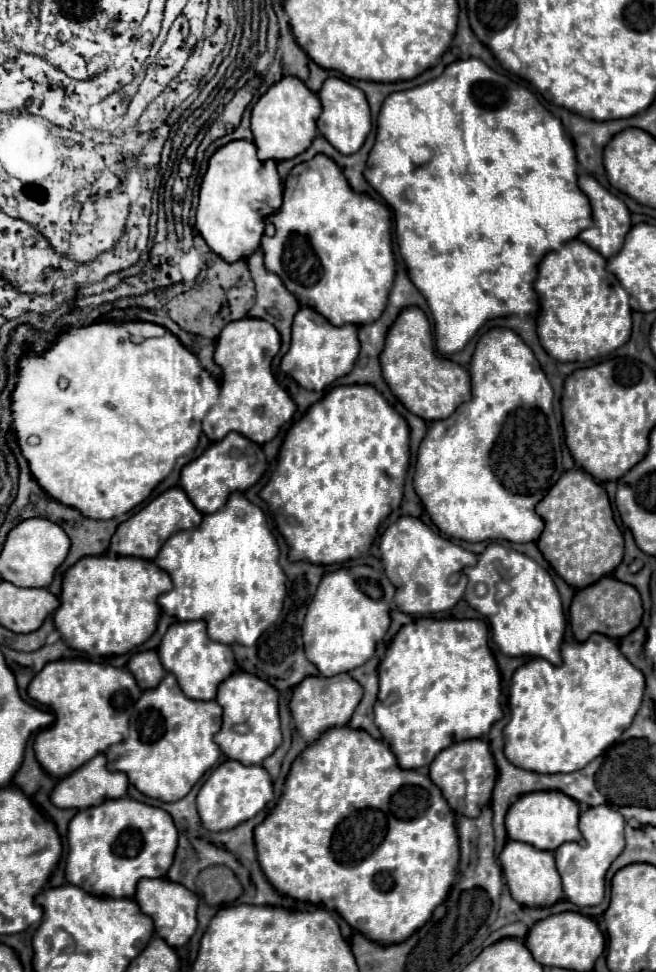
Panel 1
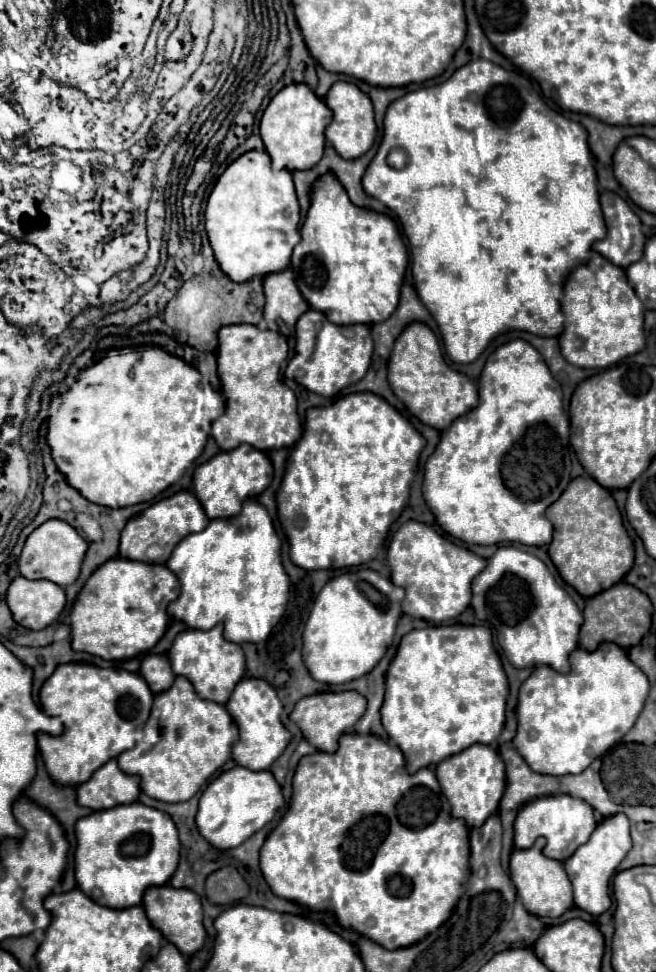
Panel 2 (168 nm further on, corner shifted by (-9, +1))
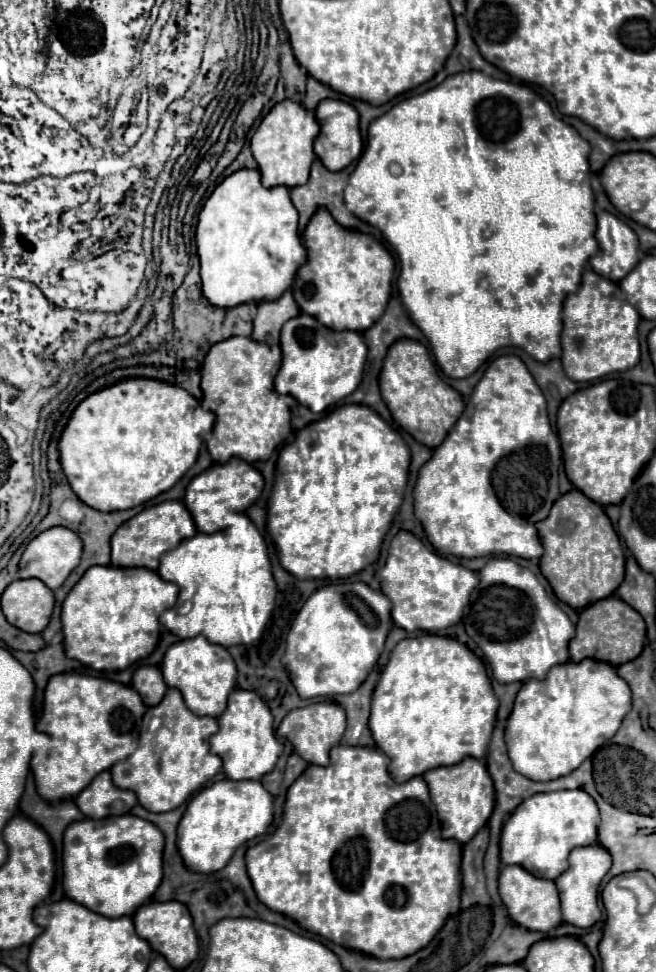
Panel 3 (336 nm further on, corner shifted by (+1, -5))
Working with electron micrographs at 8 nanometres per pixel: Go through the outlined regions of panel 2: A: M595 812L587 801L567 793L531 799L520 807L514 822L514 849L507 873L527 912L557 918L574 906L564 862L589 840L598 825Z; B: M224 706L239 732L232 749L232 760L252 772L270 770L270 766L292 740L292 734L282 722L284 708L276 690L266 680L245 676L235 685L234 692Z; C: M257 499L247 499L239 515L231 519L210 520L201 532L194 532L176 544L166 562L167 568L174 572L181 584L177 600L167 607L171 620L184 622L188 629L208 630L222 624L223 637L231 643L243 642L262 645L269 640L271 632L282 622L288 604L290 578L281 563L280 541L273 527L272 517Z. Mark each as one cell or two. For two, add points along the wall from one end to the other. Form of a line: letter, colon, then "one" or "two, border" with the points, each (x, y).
A: two, border (514, 849), (530, 847), (541, 838), (541, 851), (548, 858), (558, 859), (563, 863)
B: one
C: one

